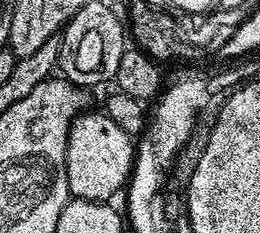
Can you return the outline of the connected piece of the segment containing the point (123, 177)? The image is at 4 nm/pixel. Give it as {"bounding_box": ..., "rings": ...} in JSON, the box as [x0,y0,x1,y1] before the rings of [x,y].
{"bounding_box":[66,111,134,202],"rings":[[[85,111],[79,117],[72,120],[72,126],[68,132],[68,146],[66,147],[66,179],[68,180],[68,192],[73,198],[81,201],[111,202],[116,192],[127,186],[134,164],[134,138],[126,135],[114,119],[110,119],[103,111]]]}

